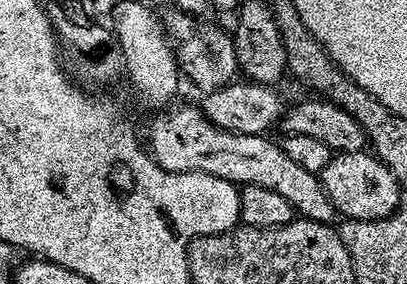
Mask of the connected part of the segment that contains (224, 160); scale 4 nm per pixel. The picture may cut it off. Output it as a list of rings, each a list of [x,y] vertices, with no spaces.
[[[195,106],[159,117],[149,128],[147,148],[165,172],[198,172],[226,180],[229,184],[275,191],[291,204],[298,217],[332,225],[339,213],[331,202],[321,177],[311,174],[311,170],[301,169],[294,160],[287,158],[280,143],[272,144],[269,139],[268,135],[240,136],[224,132],[206,118],[200,107]]]

